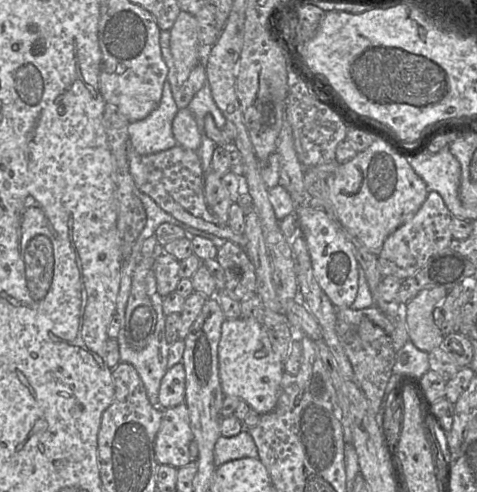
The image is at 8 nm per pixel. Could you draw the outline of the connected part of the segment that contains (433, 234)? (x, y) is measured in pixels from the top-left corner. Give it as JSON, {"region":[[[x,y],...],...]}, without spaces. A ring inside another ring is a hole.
{"region":[[[429,191],[420,209],[403,225],[392,232],[384,241],[377,259],[383,276],[394,276],[405,280],[421,269],[433,256],[449,248],[453,239],[450,224],[453,215],[443,198]]]}

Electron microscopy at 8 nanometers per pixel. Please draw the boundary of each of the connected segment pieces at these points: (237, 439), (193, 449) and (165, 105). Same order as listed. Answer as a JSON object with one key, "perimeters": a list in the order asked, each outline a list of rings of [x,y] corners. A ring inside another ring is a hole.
{"perimeters":[[[[242,431],[233,437],[221,436],[214,447],[215,467],[242,458],[258,458],[257,446],[248,431]]],[[[182,403],[178,406],[162,409],[161,426],[154,442],[155,458],[159,464],[182,468],[195,462],[198,448],[193,441],[193,433],[190,427],[190,417],[187,406]]],[[[164,84],[162,98],[145,119],[128,125],[130,151],[151,155],[177,145],[172,133],[172,122],[179,108],[173,99],[169,84]]]]}

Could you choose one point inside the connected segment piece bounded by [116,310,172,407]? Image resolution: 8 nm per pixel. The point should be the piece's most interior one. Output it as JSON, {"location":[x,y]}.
{"location":[151,363]}

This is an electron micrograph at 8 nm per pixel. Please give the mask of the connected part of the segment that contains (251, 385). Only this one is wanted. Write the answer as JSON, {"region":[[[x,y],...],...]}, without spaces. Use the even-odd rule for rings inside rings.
{"region":[[[240,316],[225,319],[218,346],[219,378],[225,396],[245,401],[260,415],[271,412],[277,405],[284,375],[283,361],[273,350],[266,329],[260,321]]]}

